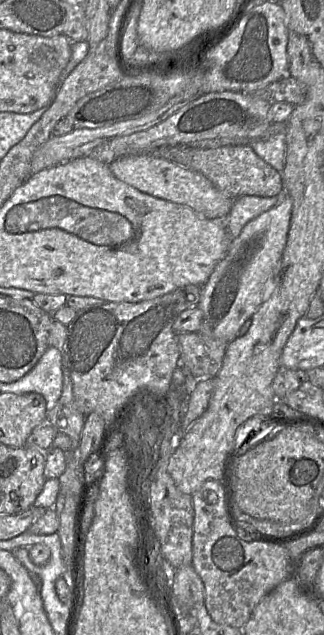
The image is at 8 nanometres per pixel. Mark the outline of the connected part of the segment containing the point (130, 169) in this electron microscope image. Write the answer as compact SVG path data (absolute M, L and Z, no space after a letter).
M133 154L109 164L113 175L120 181L150 196L185 205L206 219L224 220L233 205L233 198L219 191L205 176L151 154Z

